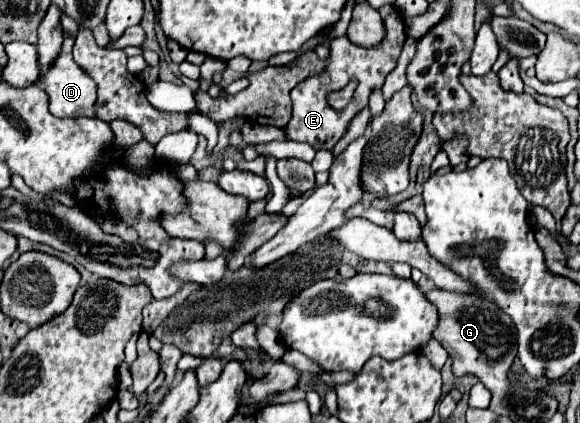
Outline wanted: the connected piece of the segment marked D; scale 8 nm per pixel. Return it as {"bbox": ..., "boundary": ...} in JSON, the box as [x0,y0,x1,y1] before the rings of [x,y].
{"bbox":[44,34,96,117],"boundary":[[[65,34],[60,55],[48,65],[48,69],[44,73],[46,93],[50,97],[50,109],[52,109],[52,115],[58,115],[58,117],[78,117],[78,115],[94,117],[92,105],[96,101],[96,83],[92,81],[92,77],[88,73],[84,73],[84,69],[80,69],[74,63],[74,59],[72,59],[73,45],[74,39]]]}

